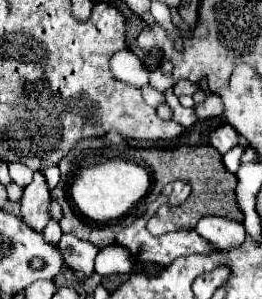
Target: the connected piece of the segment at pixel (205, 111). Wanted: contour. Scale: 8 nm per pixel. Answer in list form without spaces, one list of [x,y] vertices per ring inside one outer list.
[[[209,93],[205,97],[205,101],[195,105],[193,109],[195,109],[199,119],[209,119],[209,117],[219,117],[223,113],[223,103],[221,103],[221,99],[215,93]]]

